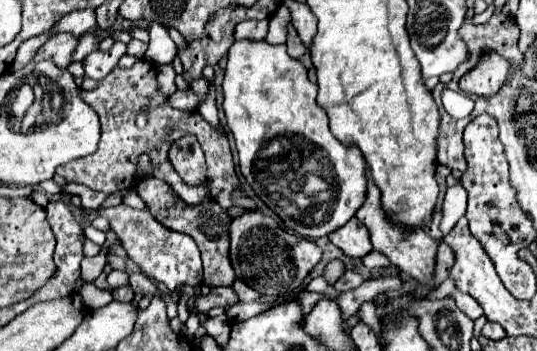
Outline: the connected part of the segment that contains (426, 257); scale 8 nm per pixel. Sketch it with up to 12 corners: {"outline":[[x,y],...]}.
{"outline":[[371,179],[357,219],[373,249],[433,283],[439,241],[423,229],[393,225]]}

